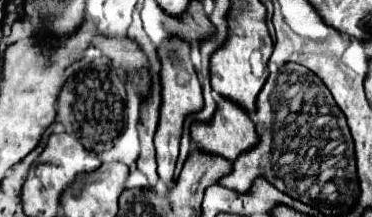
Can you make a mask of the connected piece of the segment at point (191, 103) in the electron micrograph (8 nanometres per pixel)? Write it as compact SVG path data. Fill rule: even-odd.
M170 39L164 47L158 49L158 53L160 53L160 61L164 69L162 69L162 109L160 109L160 123L154 137L154 145L156 145L158 175L170 187L174 181L174 165L178 159L178 145L182 137L184 119L192 113L202 111L204 99L202 99L202 87L198 83L196 71L190 63L190 45L178 39Z

